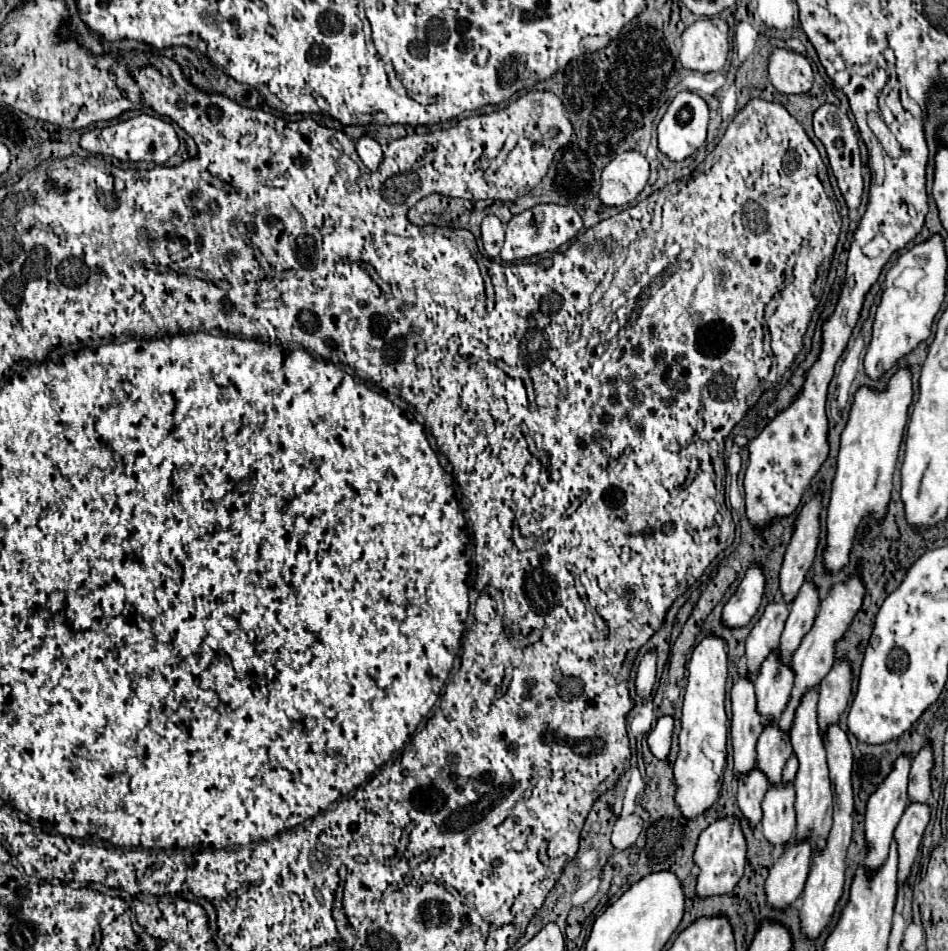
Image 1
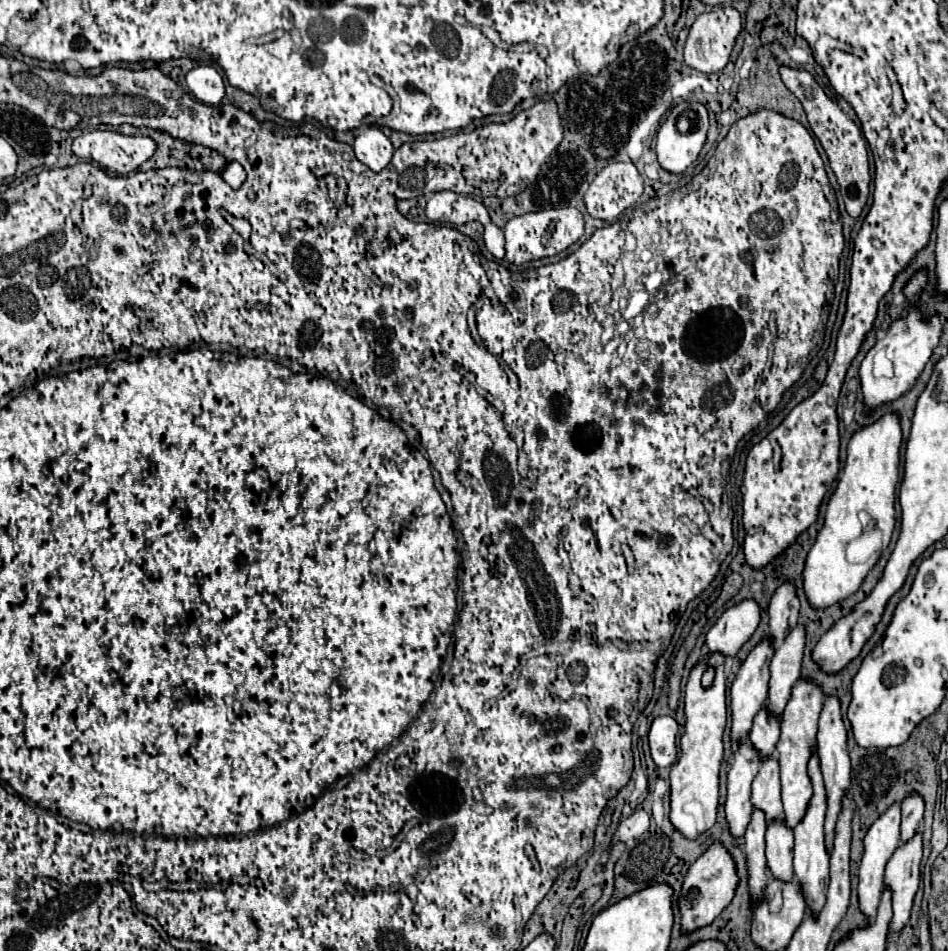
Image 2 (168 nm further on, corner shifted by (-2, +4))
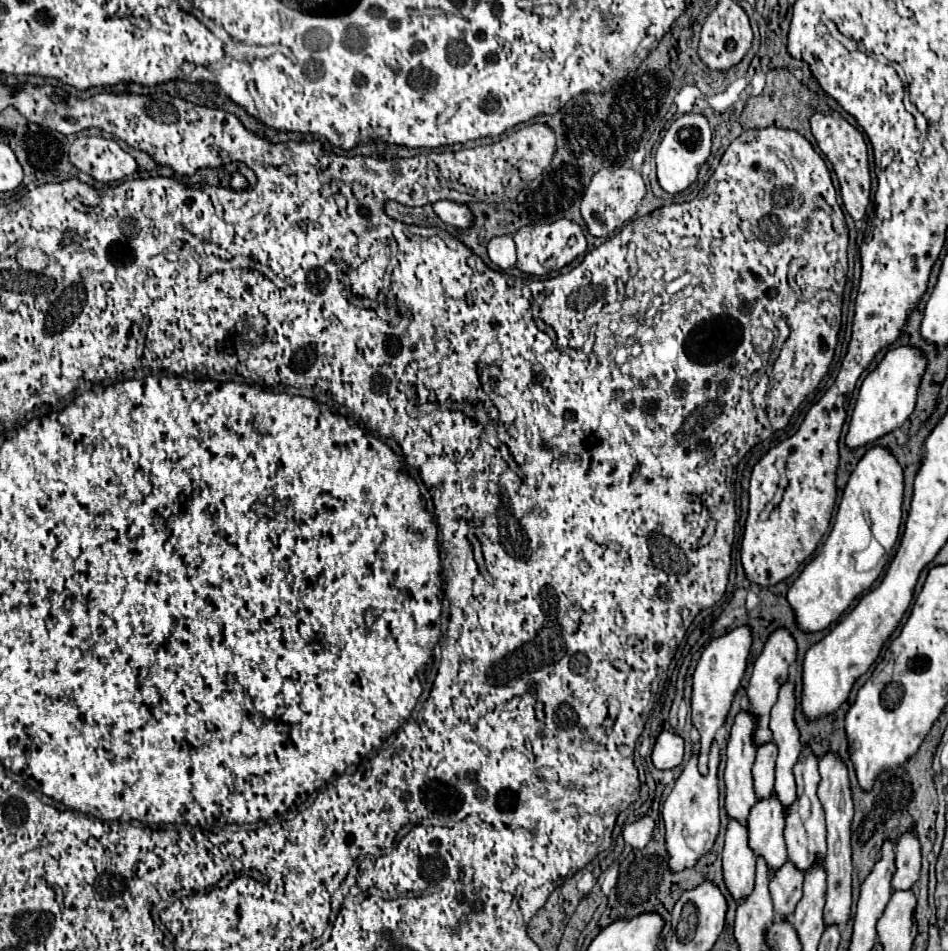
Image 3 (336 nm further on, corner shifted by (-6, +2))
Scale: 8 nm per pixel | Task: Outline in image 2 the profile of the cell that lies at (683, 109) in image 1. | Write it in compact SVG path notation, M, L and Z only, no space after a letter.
M691 101L677 103L657 133L657 159L661 167L671 173L683 173L699 157L699 151L705 145L707 129L709 129L709 121L703 103L691 103Z

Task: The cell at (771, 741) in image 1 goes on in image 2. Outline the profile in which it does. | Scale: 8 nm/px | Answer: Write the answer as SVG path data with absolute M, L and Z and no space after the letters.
M773 755L761 759L759 773L753 781L751 801L755 809L761 809L771 821L773 817L781 817L781 781L779 781L779 763Z

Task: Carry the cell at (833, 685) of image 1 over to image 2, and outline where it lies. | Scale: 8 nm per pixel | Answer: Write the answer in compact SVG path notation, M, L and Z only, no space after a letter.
M827 695L823 703L823 711L819 715L819 729L817 729L817 753L821 759L821 771L825 779L825 789L827 789L827 817L825 817L825 839L827 839L827 849L831 851L833 845L833 825L837 823L837 813L841 811L841 797L849 789L849 755L847 755L847 731L843 725L841 717L841 701L837 695Z

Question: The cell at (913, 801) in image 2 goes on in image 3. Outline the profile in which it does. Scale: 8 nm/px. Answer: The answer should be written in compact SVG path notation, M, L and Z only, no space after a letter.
M905 833L897 843L895 873L891 879L891 891L913 889L921 869L921 845L913 833Z

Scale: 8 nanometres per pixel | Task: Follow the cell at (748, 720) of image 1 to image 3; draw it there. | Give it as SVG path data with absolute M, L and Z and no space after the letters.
M729 821L725 833L725 847L723 847L723 881L729 895L739 903L745 899L755 885L755 859L753 851L749 851L749 835L747 827L741 823Z

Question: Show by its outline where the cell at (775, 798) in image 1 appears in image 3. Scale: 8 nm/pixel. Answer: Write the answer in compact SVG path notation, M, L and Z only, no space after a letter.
M785 863L777 875L771 875L769 883L771 901L777 919L789 919L803 897L803 875L793 867L793 863Z

